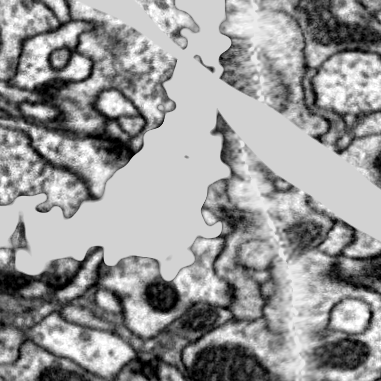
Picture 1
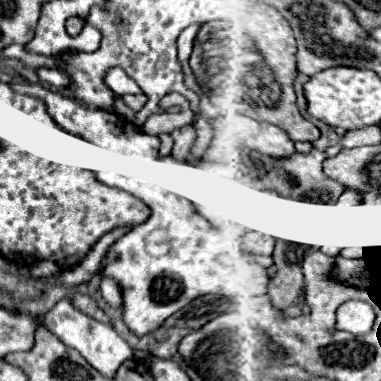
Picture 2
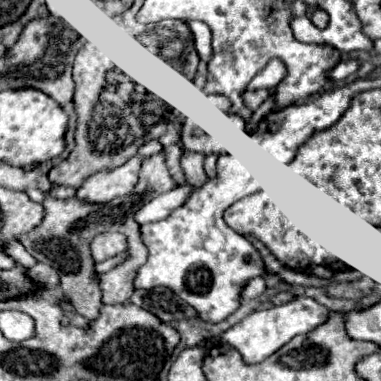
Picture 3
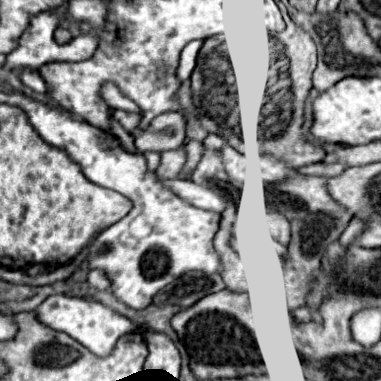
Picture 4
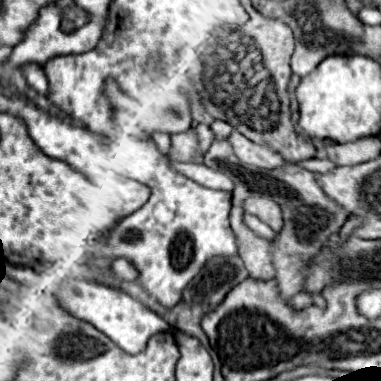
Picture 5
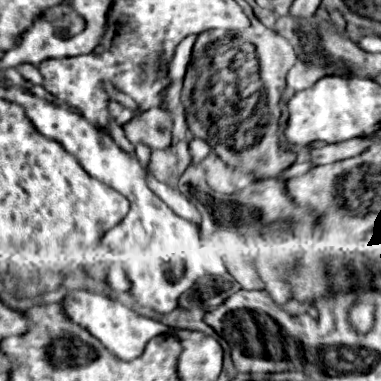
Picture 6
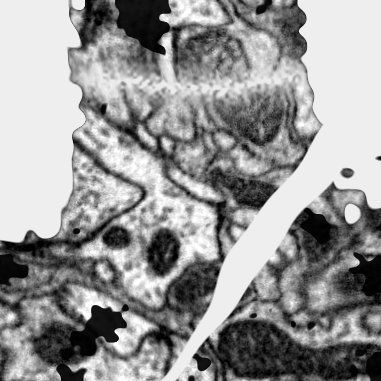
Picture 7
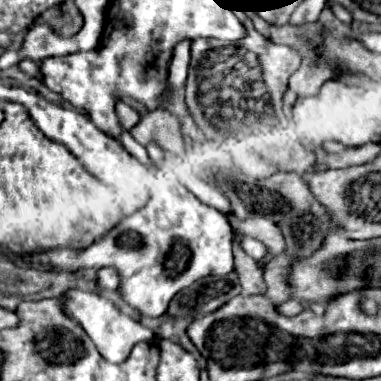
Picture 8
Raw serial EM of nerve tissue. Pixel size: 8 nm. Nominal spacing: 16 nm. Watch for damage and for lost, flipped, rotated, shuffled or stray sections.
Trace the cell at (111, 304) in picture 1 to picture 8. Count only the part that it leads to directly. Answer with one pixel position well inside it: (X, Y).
(107, 278)

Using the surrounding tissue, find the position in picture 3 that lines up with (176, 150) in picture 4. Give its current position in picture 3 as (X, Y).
(189, 153)

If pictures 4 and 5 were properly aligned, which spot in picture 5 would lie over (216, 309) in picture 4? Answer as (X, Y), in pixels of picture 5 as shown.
(244, 305)

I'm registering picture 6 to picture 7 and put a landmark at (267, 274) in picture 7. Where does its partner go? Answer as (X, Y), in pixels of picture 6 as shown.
(242, 266)

